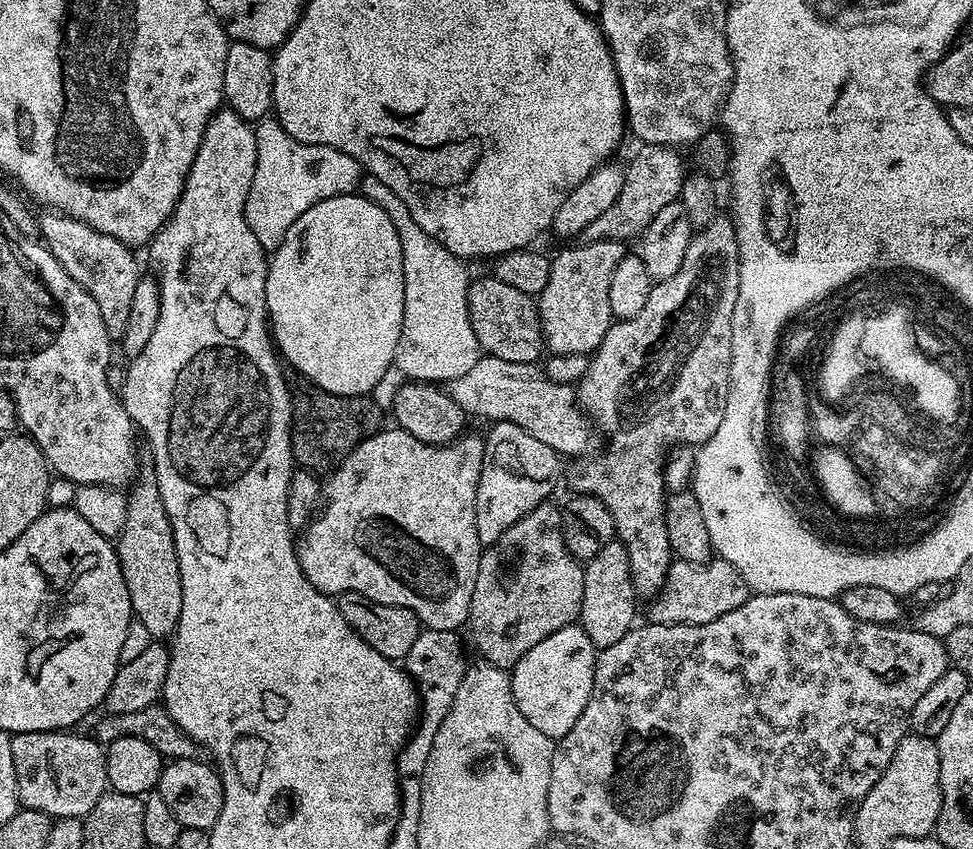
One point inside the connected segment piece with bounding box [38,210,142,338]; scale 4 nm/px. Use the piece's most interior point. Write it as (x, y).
(108, 270)

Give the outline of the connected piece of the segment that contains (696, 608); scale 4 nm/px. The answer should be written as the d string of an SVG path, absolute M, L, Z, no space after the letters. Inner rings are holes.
M713 558L706 564L691 564L685 560L673 559L664 579L664 585L651 597L646 616L649 624L705 624L738 610L750 595L748 583L738 574L730 562Z

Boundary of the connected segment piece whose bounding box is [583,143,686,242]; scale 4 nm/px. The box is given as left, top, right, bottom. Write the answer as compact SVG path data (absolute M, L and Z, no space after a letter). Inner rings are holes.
M641 143L640 149L632 156L632 161L624 168L622 191L618 198L590 226L586 226L583 234L585 241L619 240L635 241L644 235L646 226L654 222L654 214L662 210L662 206L670 206L670 202L680 199L680 191L684 185L686 169L681 149L668 148L664 144Z

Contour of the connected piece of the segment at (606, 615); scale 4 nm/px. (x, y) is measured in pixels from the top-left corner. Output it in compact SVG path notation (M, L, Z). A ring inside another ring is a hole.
M614 538L584 564L582 610L578 623L596 649L609 648L614 646L614 642L626 638L626 634L637 623L636 600L638 593L632 584L630 558L624 545Z

